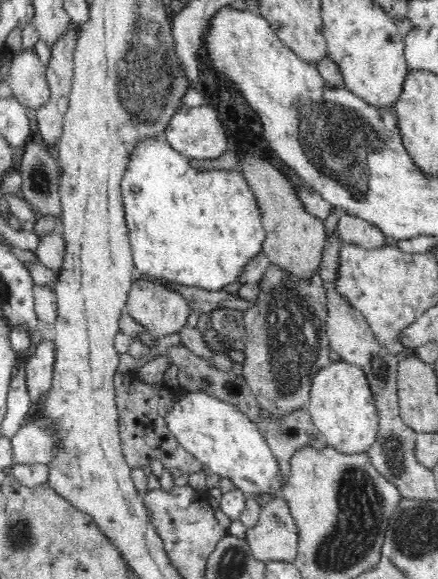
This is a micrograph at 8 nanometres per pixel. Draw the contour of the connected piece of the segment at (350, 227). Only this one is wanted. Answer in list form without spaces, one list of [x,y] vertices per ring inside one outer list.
[[[344,213],[340,214],[337,231],[347,245],[359,244],[371,249],[382,248],[388,238],[375,223]]]

